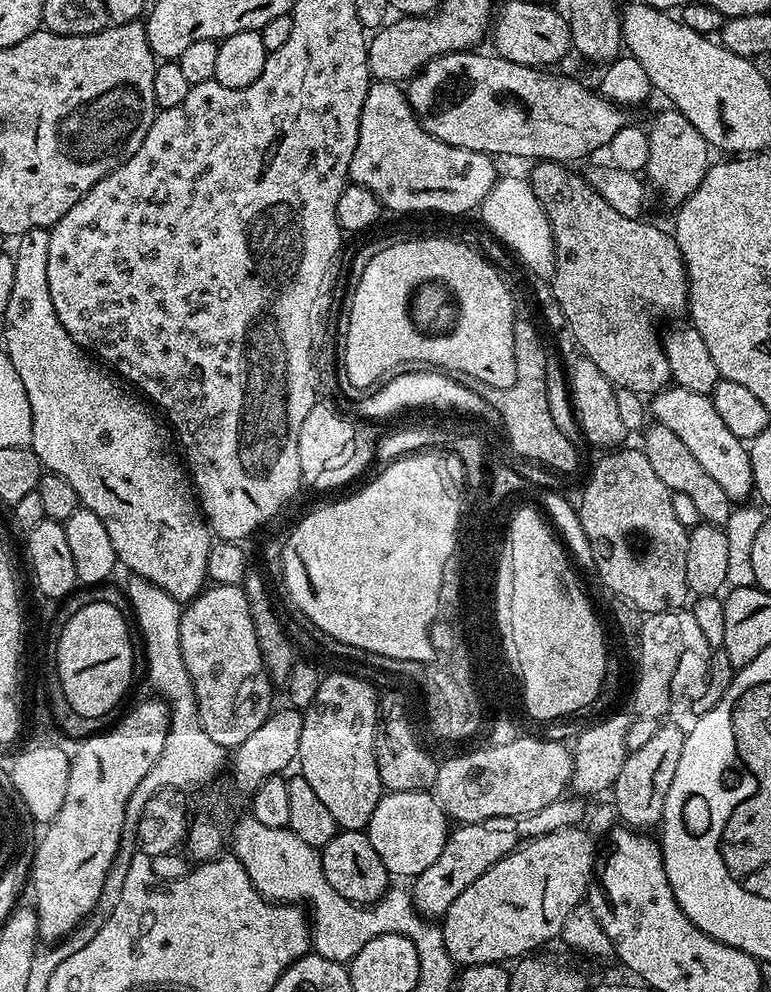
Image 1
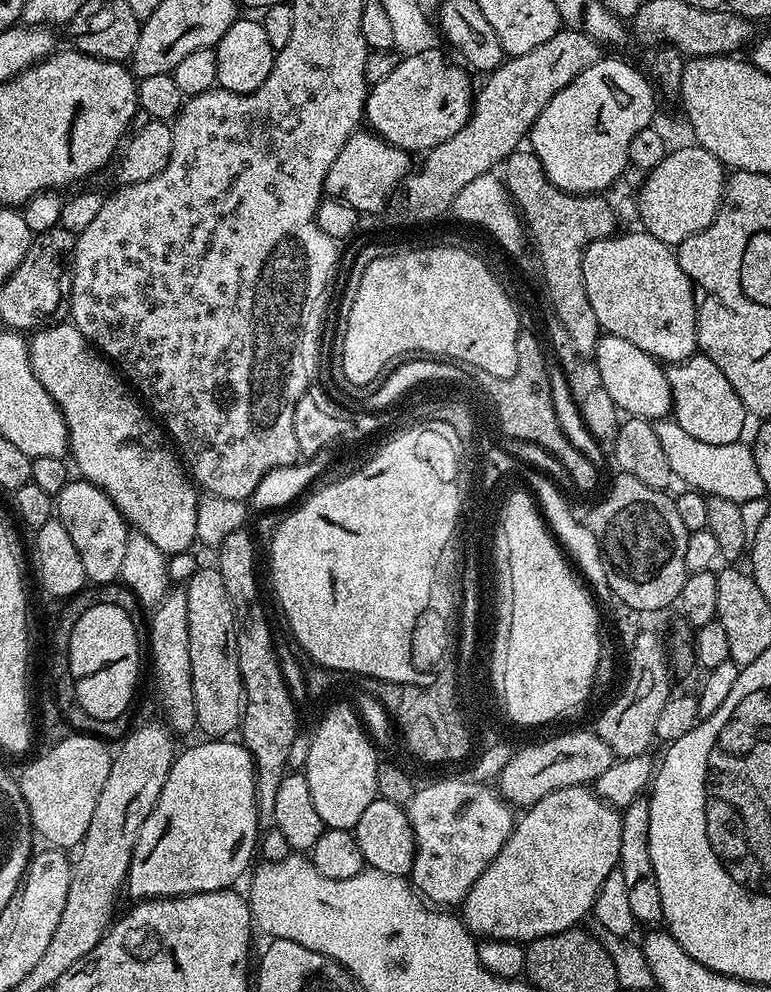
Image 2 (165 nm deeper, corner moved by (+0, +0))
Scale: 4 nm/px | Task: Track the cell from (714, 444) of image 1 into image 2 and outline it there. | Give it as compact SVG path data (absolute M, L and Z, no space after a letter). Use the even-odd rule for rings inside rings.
M601 335L596 341L594 363L605 392L621 413L655 422L665 419L672 412L672 391L668 385L667 371L661 361L646 354L646 350L638 350L634 342L626 342L617 336Z

